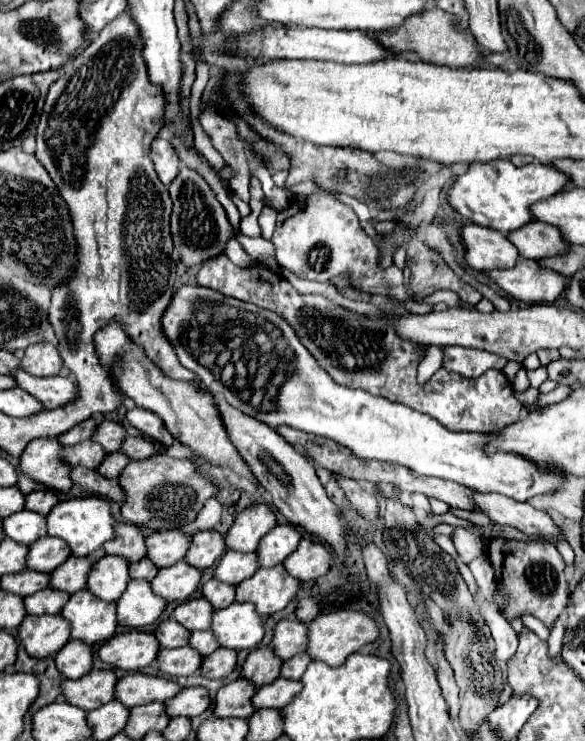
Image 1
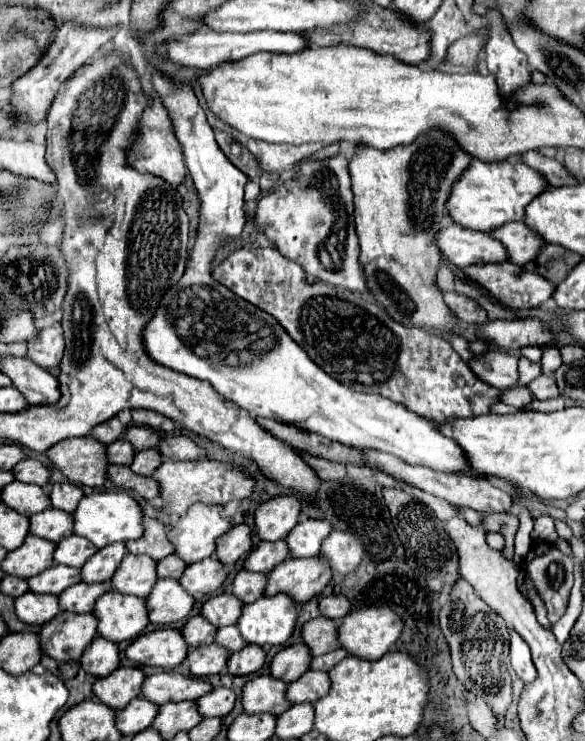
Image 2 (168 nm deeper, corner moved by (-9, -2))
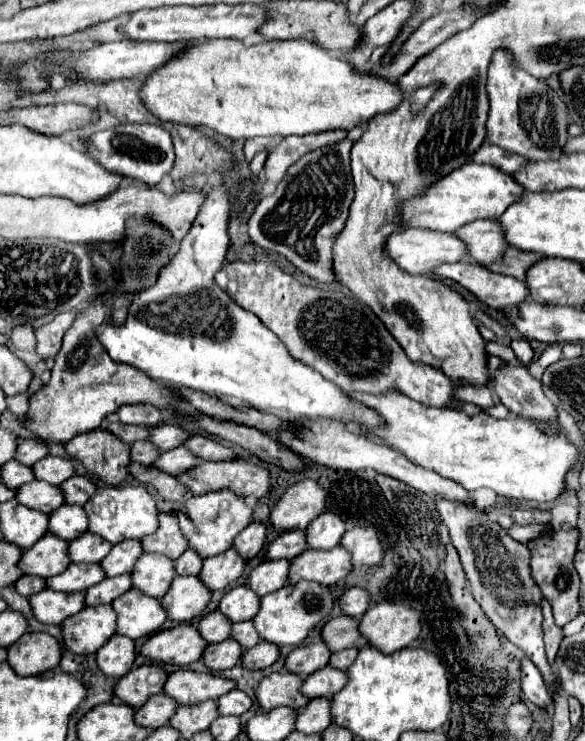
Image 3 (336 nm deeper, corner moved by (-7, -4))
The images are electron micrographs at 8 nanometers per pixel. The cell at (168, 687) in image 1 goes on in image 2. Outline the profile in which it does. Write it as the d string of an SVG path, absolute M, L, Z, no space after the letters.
M160 672L154 676L148 676L142 684L142 698L148 702L154 702L158 706L166 702L182 702L182 700L198 700L200 696L208 694L212 690L212 684L182 676L178 672Z

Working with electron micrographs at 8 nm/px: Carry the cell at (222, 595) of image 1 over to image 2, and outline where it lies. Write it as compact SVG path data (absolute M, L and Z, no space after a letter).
M240 570L232 582L232 594L244 604L252 604L254 600L262 596L264 584L266 584L266 574L254 574L254 572Z

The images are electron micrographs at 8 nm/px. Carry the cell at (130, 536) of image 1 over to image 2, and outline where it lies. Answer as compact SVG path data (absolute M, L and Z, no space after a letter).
M144 518L144 534L134 542L126 542L126 550L130 554L146 554L152 560L162 560L172 554L172 546L166 538L166 528L162 522L154 518Z

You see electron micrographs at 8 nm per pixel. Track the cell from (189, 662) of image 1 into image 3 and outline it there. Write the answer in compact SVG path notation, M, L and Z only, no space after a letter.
M228 638L220 644L210 644L204 652L204 662L210 670L226 670L226 668L234 668L240 658L242 658L242 646Z

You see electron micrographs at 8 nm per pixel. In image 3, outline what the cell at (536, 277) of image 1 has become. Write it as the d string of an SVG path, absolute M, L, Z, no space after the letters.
M472 262L442 264L434 268L434 274L458 282L490 308L510 308L512 304L520 304L520 300L528 296L524 282L512 276L490 272L488 268Z

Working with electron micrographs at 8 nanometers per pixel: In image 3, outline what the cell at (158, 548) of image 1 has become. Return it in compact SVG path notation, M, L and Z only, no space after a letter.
M224 488L202 496L190 496L188 500L184 500L178 520L184 536L188 536L190 548L198 550L202 558L208 558L232 548L234 538L252 522L252 514L254 514L254 508L246 504L244 496L238 496L232 490Z

